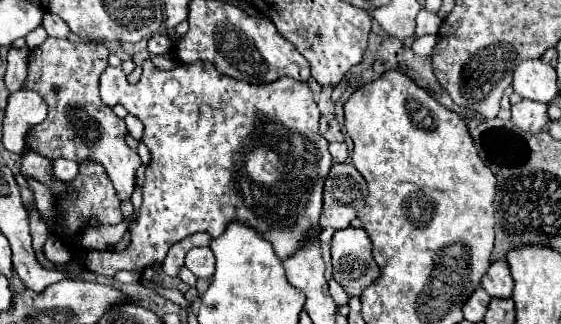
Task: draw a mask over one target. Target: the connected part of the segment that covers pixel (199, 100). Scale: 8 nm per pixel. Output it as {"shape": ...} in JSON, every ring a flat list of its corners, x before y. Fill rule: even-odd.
{"shape":[[146,59,142,63,142,77,136,85,130,85,126,81,126,75,120,67,106,67,106,71,100,77,100,97,110,107,112,105,122,105,130,115,138,117,144,123,144,135,142,135,140,141,148,147,152,159,146,167,146,181,144,181,144,187,142,187,144,201,142,201,142,207,140,207,140,215,128,229,130,245,124,251,118,251,118,253,114,253,114,251,112,253,110,251,90,251,86,255,86,261,84,261,86,269,90,269,94,273,100,273,100,275,106,275,106,277,114,277,114,273,120,271,120,269,142,273,144,267,148,267,150,263,160,263,174,243,178,243,178,241,192,235,192,233,198,233,198,231,208,231,212,237,218,237,218,235,224,233,224,229,230,221,242,221,242,223,252,225,264,239,268,239,274,245,274,251,282,261,286,257,290,257,294,251,300,249,300,243,302,243,302,239,308,231,314,231,314,229,320,231,318,219,320,219,320,213,322,213,322,187,324,187,326,175,332,167,332,157,328,153,328,141,318,133,320,109,318,109,306,81,292,81,290,77,282,77,282,81,274,81,272,85,252,85,252,83,236,81,236,79,220,73,216,67,208,65,206,61,198,61,198,63,192,63,192,65,180,63,170,71,160,71,160,69,154,67,154,63,150,59]]}

